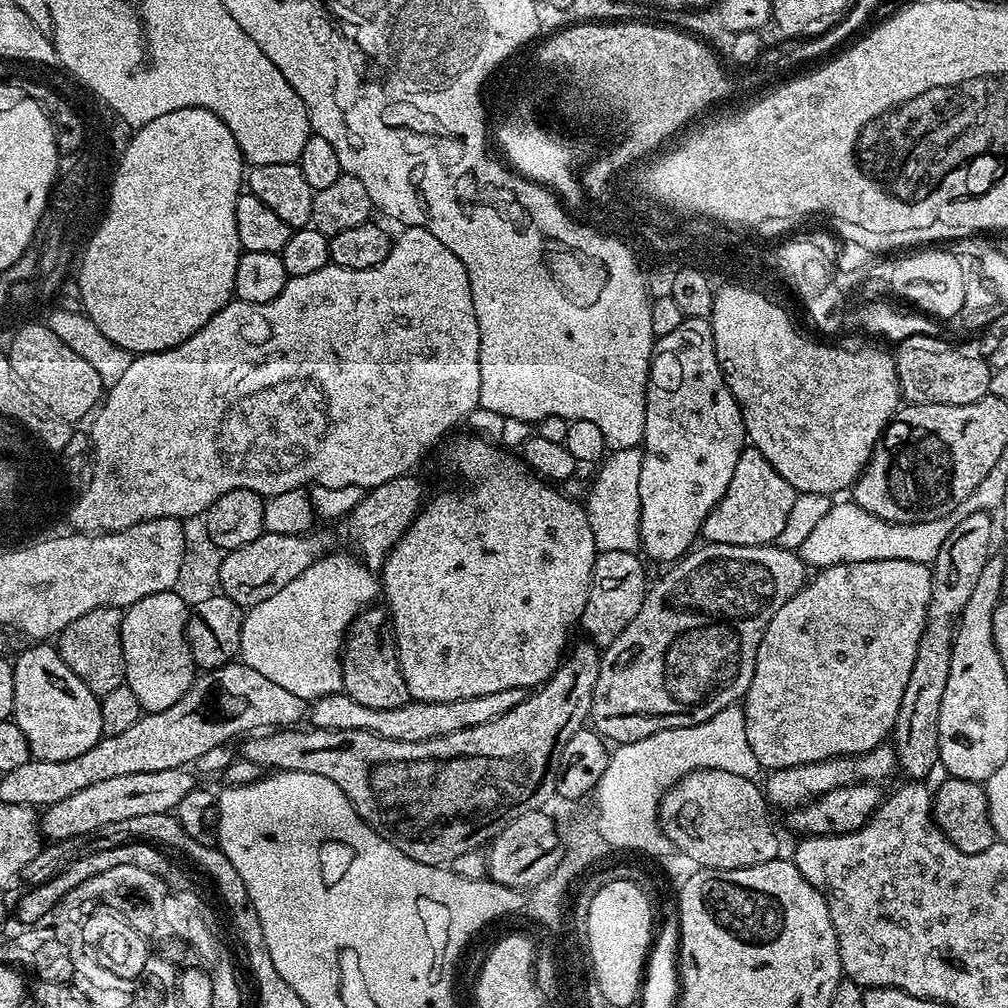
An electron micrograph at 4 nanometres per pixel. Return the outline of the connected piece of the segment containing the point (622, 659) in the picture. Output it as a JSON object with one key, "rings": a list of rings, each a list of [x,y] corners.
{"rings":[[[704,542],[693,547],[669,568],[672,569],[653,588],[651,585],[645,591],[642,610],[638,610],[638,614],[634,614],[634,622],[630,622],[630,626],[626,626],[626,630],[622,630],[622,634],[618,634],[618,638],[614,638],[614,642],[610,642],[607,648],[603,649],[600,658],[598,682],[594,686],[592,695],[590,724],[605,741],[616,746],[638,742],[650,734],[658,734],[658,730],[689,728],[695,724],[701,724],[714,718],[714,714],[718,714],[718,710],[743,701],[746,690],[750,686],[750,678],[754,678],[754,662],[758,658],[758,646],[762,642],[762,634],[766,634],[766,626],[770,626],[770,618],[774,618],[774,614],[778,614],[778,610],[782,610],[782,606],[786,606],[786,602],[790,598],[794,598],[794,594],[798,594],[806,583],[804,561],[793,549],[781,548],[775,543],[759,544],[758,546],[730,546],[729,544]]]}

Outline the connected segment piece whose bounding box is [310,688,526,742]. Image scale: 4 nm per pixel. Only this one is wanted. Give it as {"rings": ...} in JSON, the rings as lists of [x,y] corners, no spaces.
{"rings":[[[515,688],[494,690],[494,694],[482,694],[478,698],[460,698],[458,702],[412,700],[397,709],[371,709],[339,691],[333,696],[322,696],[311,705],[310,724],[313,728],[330,730],[366,730],[394,742],[426,742],[446,734],[458,734],[458,730],[470,730],[470,726],[486,726],[486,722],[494,722],[494,718],[502,718],[502,714],[514,710],[525,695],[525,689]]]}

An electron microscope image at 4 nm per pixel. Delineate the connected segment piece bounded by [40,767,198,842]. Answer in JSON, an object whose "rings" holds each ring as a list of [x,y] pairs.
{"rings":[[[180,767],[103,779],[102,782],[45,807],[40,816],[40,831],[49,841],[59,842],[97,832],[102,826],[120,825],[126,822],[126,818],[138,818],[141,814],[172,812],[178,802],[182,802],[182,798],[190,794],[190,790],[198,787],[198,780],[195,778],[197,779],[187,767]]]}

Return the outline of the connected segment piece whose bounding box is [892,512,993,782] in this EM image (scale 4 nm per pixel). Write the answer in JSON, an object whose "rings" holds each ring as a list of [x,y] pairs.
{"rings":[[[975,512],[972,515],[968,515],[966,518],[957,521],[951,530],[950,535],[947,536],[946,542],[943,543],[942,549],[939,550],[938,558],[933,561],[932,564],[932,578],[931,578],[931,602],[928,607],[928,618],[927,624],[924,627],[922,638],[918,642],[918,654],[914,654],[914,670],[910,670],[910,682],[906,682],[906,690],[902,694],[902,706],[898,706],[898,718],[894,722],[892,731],[894,733],[894,747],[896,750],[896,763],[898,765],[899,771],[905,772],[905,777],[911,778],[913,781],[920,782],[925,778],[923,776],[928,776],[931,774],[935,768],[938,768],[940,764],[940,747],[938,746],[938,714],[942,710],[942,694],[946,690],[946,678],[950,678],[950,658],[952,657],[952,639],[955,636],[955,622],[959,617],[963,607],[968,602],[972,589],[978,580],[980,573],[984,564],[986,564],[988,558],[992,553],[992,547],[990,544],[992,542],[992,519],[993,517],[986,512]]]}

